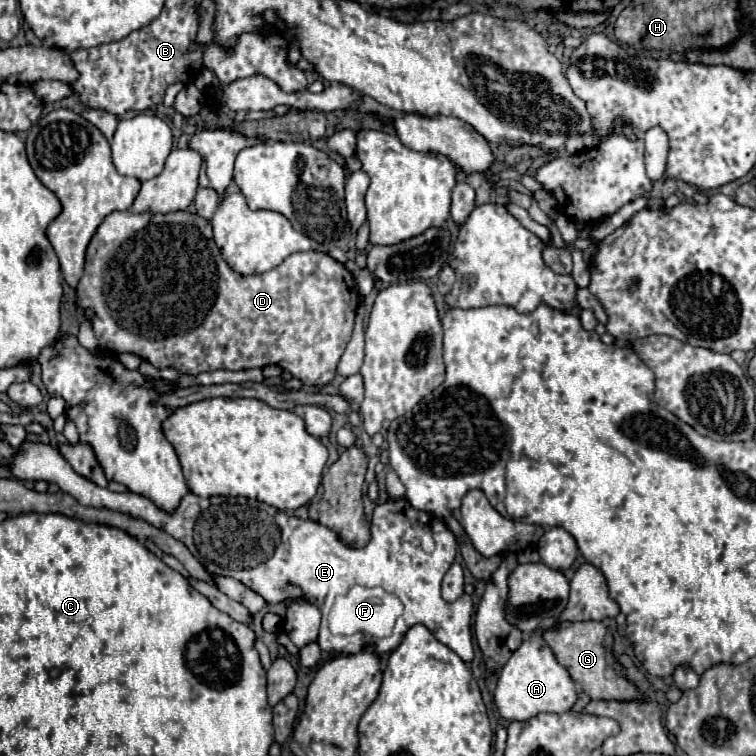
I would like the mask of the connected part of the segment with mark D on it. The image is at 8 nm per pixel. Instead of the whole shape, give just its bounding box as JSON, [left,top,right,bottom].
[79,211,359,387]

